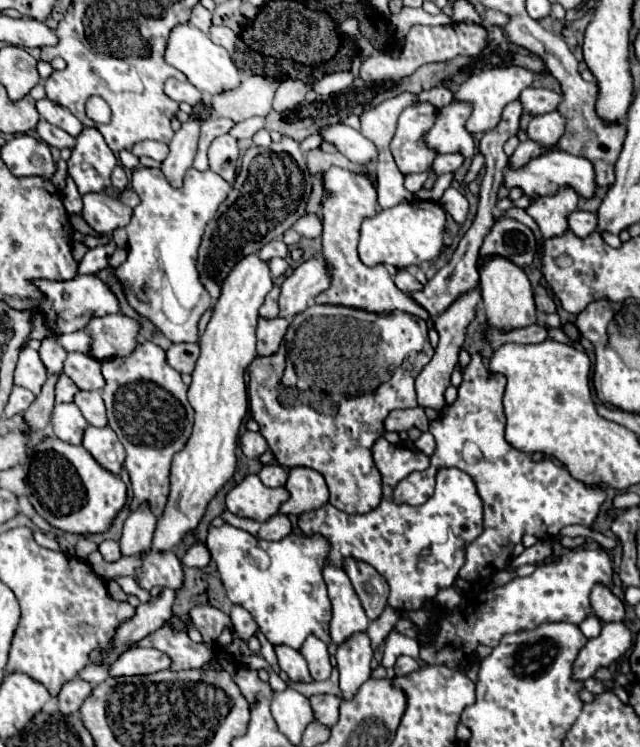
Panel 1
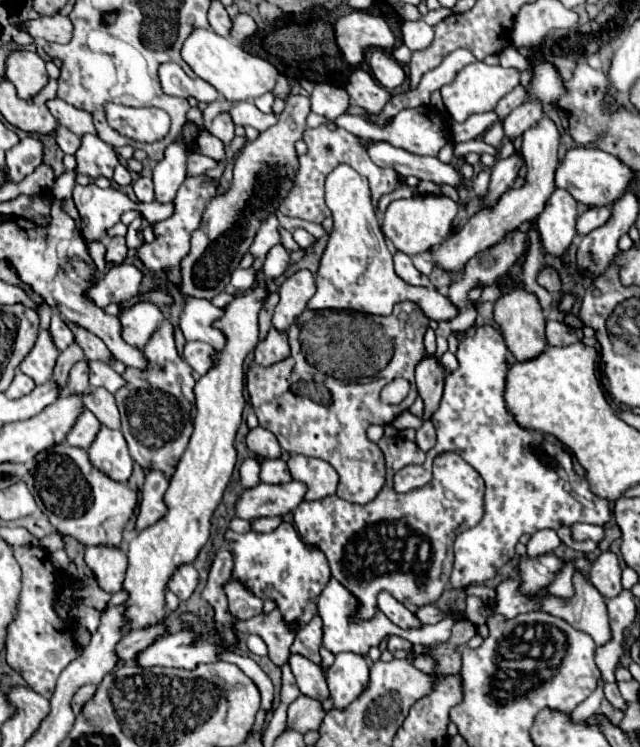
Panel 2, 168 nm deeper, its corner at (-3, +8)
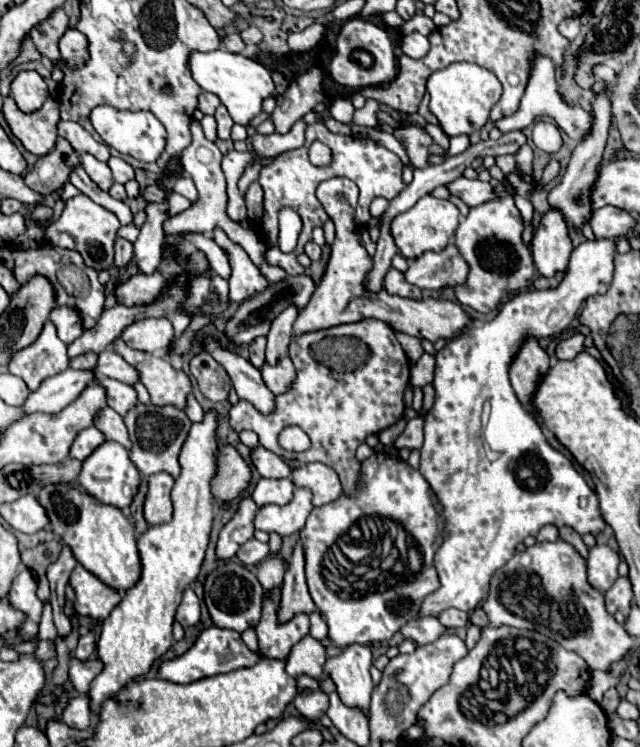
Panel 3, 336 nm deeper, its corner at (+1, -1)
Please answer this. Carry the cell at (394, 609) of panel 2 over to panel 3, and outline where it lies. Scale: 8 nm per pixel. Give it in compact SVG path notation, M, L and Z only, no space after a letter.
M416 618L412 620L410 624L406 624L402 630L400 630L406 638L414 640L416 644L428 644L428 642L434 642L438 640L444 632L446 632L446 626L440 624L438 618Z

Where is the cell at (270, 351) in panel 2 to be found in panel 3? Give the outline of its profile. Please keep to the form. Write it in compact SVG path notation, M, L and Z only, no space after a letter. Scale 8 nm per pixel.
M286 356L282 358L276 366L268 366L264 364L262 368L262 378L264 378L264 384L274 392L274 394L284 394L290 390L290 384L294 384L294 364L292 360Z

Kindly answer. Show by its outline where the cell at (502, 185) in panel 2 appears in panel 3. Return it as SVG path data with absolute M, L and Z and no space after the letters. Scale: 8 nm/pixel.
M502 186L496 188L498 192L496 200L480 204L470 210L470 214L458 226L456 236L454 236L456 248L468 264L466 282L452 286L454 296L462 306L474 308L484 314L496 310L502 298L506 298L508 294L526 290L536 276L532 252L522 242L524 220L514 204L514 198L500 188Z

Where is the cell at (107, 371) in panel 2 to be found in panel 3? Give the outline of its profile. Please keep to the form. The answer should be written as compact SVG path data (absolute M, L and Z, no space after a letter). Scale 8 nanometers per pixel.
M100 380L100 384L106 388L108 392L108 406L114 408L120 416L124 416L130 408L134 408L138 404L138 396L136 390L130 384L122 384L118 380Z

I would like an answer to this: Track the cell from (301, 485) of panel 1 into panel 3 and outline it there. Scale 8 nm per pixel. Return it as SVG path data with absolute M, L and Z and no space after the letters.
M320 462L306 464L292 472L292 480L296 486L304 486L314 492L314 506L330 504L342 494L342 484L334 468Z

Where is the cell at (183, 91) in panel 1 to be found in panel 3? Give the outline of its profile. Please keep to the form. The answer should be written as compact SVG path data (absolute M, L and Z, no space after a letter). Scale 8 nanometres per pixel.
M202 92L200 98L198 98L198 108L200 108L204 114L214 114L214 110L218 108L218 104L220 104L218 96L214 96L214 94L210 94L210 92Z

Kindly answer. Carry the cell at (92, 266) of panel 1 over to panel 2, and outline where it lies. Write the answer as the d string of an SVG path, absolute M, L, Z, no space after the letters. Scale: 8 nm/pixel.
M112 237L106 243L106 261L108 263L122 263L126 257L126 241L124 237Z

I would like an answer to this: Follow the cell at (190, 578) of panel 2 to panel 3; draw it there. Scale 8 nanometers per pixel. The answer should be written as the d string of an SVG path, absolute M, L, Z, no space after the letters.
M188 588L188 590L184 592L184 598L182 598L180 606L178 606L176 622L182 624L182 628L190 628L190 626L194 626L198 620L200 620L200 602L198 602L194 590Z

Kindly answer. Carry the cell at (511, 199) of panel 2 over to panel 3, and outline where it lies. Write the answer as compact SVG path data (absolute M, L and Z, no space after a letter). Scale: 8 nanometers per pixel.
M450 242L442 252L426 252L416 260L408 262L408 270L404 272L406 282L418 288L438 290L448 284L464 284L468 274L466 262L460 258L458 248Z

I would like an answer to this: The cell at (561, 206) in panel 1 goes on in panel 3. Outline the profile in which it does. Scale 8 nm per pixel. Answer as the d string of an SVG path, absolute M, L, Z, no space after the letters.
M548 210L538 224L530 246L540 276L552 278L556 272L564 272L572 252L572 242L564 218L558 212Z

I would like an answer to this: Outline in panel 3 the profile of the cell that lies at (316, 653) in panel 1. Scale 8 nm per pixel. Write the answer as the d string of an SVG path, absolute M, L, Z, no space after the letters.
M282 584L264 594L262 620L256 624L254 630L258 634L260 656L284 660L290 654L290 648L308 634L310 620L306 614L296 614L294 618L280 622L278 620L280 590L282 590Z

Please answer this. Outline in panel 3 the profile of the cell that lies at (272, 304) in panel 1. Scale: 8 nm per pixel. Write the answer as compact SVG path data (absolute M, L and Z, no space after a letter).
M260 336L250 344L250 362L254 364L254 368L262 370L264 364L264 348L266 348L266 338Z

